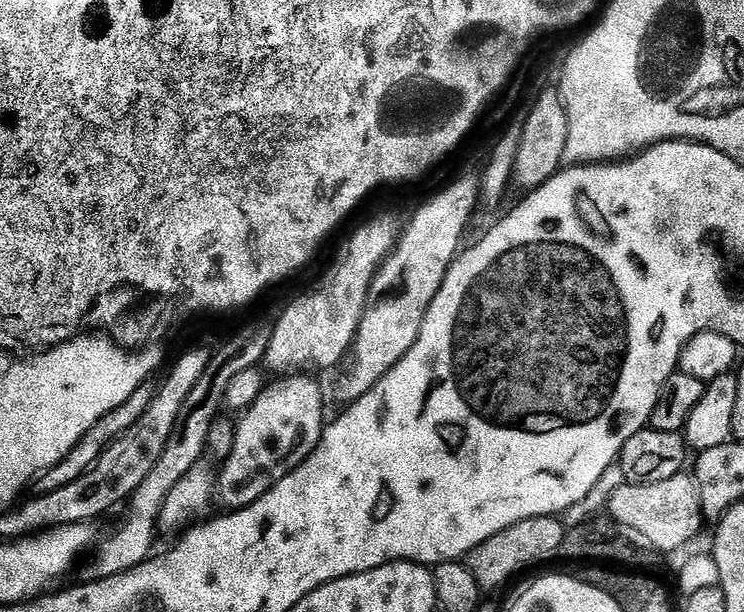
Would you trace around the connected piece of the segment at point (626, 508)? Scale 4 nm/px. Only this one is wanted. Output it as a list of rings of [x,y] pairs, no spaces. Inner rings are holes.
[[[692,474],[666,478],[666,482],[657,484],[625,482],[621,488],[614,490],[606,512],[613,516],[609,517],[621,529],[631,530],[637,537],[645,536],[649,540],[647,543],[660,552],[676,552],[679,548],[686,547],[699,534],[700,527],[706,524],[704,506],[700,501],[700,487]]]

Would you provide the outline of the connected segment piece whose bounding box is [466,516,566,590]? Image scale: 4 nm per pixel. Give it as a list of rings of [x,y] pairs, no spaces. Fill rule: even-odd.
[[[535,516],[522,522],[514,522],[506,530],[494,534],[494,538],[486,538],[482,546],[468,553],[466,563],[474,574],[481,590],[500,588],[511,576],[532,568],[535,564],[544,564],[551,556],[560,556],[560,547],[564,541],[566,525],[563,519],[556,516]]]

